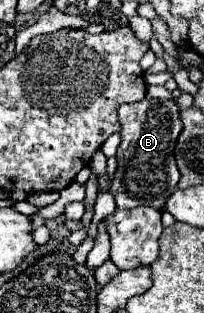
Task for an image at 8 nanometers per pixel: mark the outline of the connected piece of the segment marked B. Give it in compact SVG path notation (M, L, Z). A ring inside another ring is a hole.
M143 98L141 102L119 106L121 146L117 150L117 172L113 176L109 192L115 198L117 208L131 210L135 206L151 206L161 210L167 198L175 192L179 182L179 170L173 158L175 142L181 134L179 108L171 99Z

